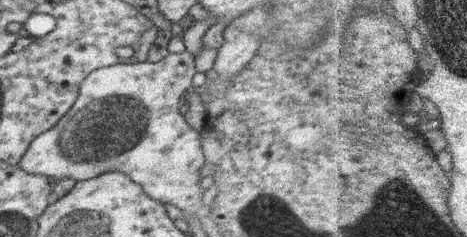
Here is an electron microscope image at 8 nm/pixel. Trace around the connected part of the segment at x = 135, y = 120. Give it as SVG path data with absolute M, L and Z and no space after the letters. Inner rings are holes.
M188 51L183 53L169 53L162 60L158 62L144 62L130 64L129 62L120 62L116 65L105 66L96 70L93 70L88 76L81 82L79 95L75 100L75 103L71 106L71 109L60 118L56 124L42 134L39 134L29 144L24 157L21 158L18 166L23 168L27 173L54 176L56 180L62 180L63 178L71 178L72 180L80 180L80 170L84 170L84 178L88 178L88 172L92 172L92 178L96 178L104 173L119 172L127 174L134 182L140 183L143 191L152 196L154 200L162 202L163 204L170 204L170 206L176 206L182 210L186 220L189 215L196 215L197 217L201 213L201 207L203 204L203 194L205 189L200 185L201 176L199 170L205 165L205 157L203 154L203 138L202 133L192 128L192 126L186 123L184 115L180 113L180 100L184 96L184 92L192 86L192 77L196 74L195 57Z

